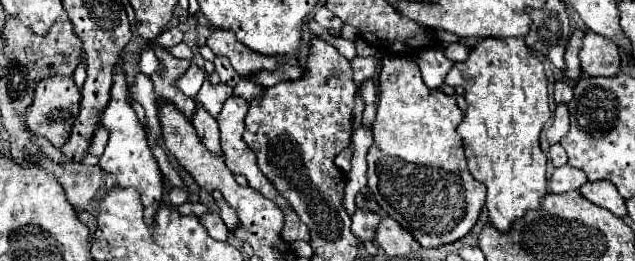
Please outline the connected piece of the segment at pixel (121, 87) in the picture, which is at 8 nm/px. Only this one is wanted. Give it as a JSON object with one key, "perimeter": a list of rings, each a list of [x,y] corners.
{"perimeter":[[[121,67],[115,69],[115,83],[111,89],[111,103],[107,105],[107,111],[103,111],[103,119],[101,125],[105,125],[109,129],[109,141],[105,147],[105,153],[101,155],[99,165],[103,165],[103,169],[107,173],[111,173],[117,181],[119,187],[133,187],[139,191],[141,201],[145,205],[145,223],[151,227],[155,223],[155,215],[161,207],[161,197],[163,197],[163,173],[157,165],[157,159],[153,157],[151,149],[149,149],[149,141],[145,137],[145,131],[133,111],[133,107],[129,105],[129,87],[125,81],[125,73]]]}

